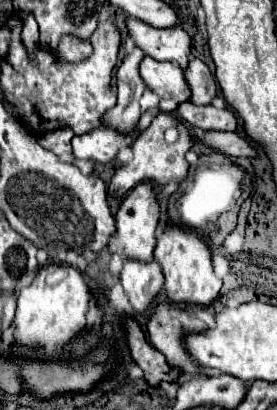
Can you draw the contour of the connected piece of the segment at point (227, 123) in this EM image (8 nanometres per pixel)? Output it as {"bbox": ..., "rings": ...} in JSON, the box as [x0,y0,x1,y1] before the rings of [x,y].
{"bbox":[176,101,238,131],"rings":[[[188,101],[180,103],[176,113],[180,119],[190,123],[192,127],[198,127],[204,131],[234,131],[238,123],[230,109],[216,109],[212,105],[200,107]]]}

